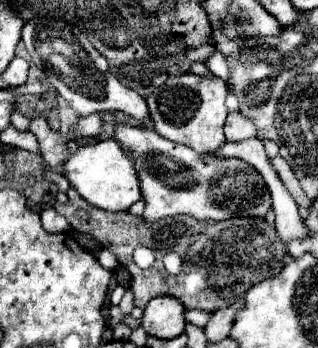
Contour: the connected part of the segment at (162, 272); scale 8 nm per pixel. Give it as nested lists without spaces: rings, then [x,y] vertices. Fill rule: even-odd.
[[[70,188],[68,194],[58,192],[55,199],[56,212],[64,214],[64,218],[70,222],[74,230],[90,234],[104,248],[116,254],[118,262],[130,272],[132,278],[130,290],[134,292],[134,302],[140,308],[144,308],[152,298],[168,294],[178,298],[188,310],[198,308],[214,314],[220,308],[232,306],[254,284],[278,276],[290,256],[288,246],[280,240],[276,228],[268,224],[264,218],[248,216],[248,218],[230,218],[224,222],[216,220],[202,222],[192,216],[180,214],[174,218],[144,224],[140,216],[134,216],[130,212],[108,212],[88,204],[76,194],[74,188]],[[138,244],[144,244],[156,252],[156,262],[152,268],[142,270],[134,264],[132,252]],[[168,252],[176,252],[182,256],[182,272],[176,276],[168,274],[164,268],[162,258]]]

